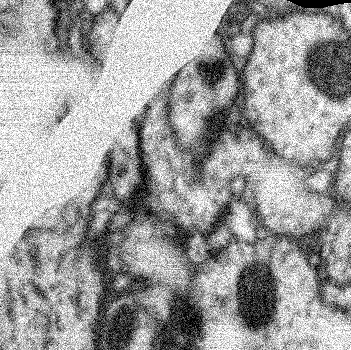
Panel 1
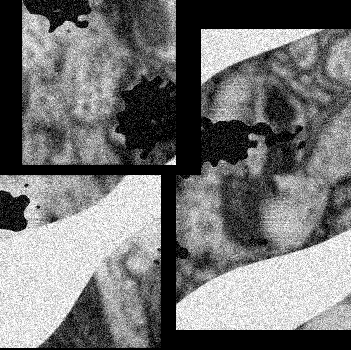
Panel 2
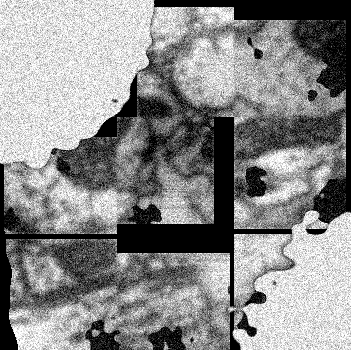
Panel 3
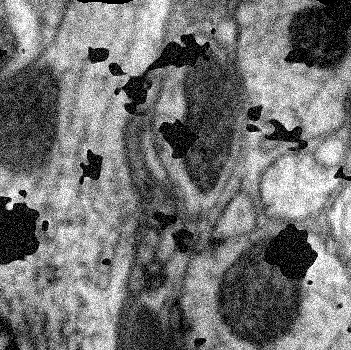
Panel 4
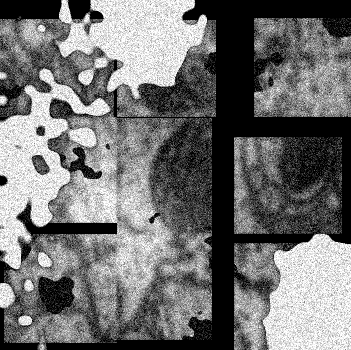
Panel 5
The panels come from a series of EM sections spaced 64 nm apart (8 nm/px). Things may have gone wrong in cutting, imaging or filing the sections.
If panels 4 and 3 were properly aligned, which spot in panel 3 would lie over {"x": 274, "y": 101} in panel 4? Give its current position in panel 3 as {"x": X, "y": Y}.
{"x": 270, "y": 95}

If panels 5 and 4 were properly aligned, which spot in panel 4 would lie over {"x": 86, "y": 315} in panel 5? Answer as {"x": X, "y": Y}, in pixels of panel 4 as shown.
{"x": 343, "y": 122}

